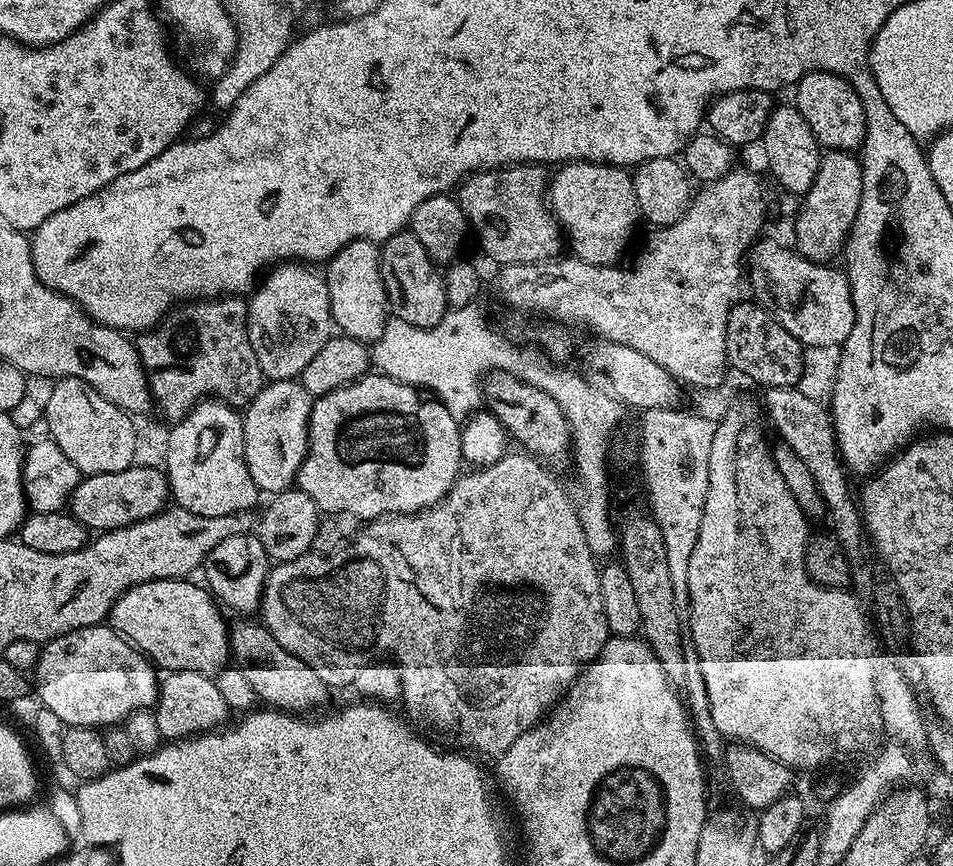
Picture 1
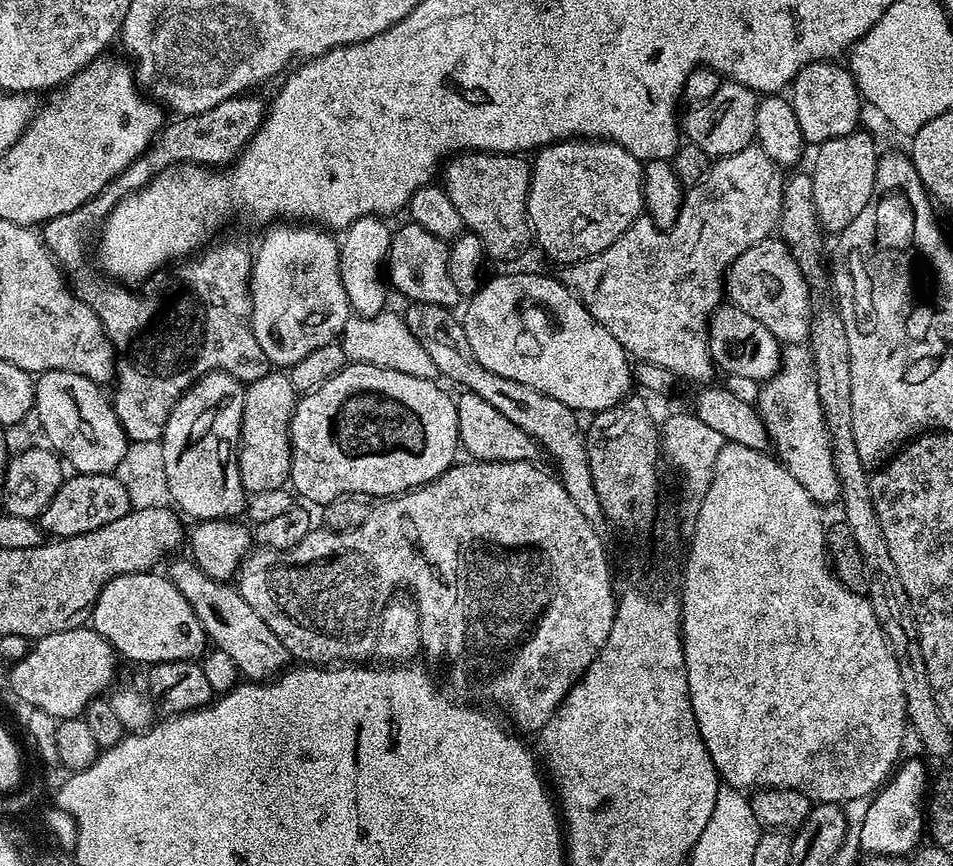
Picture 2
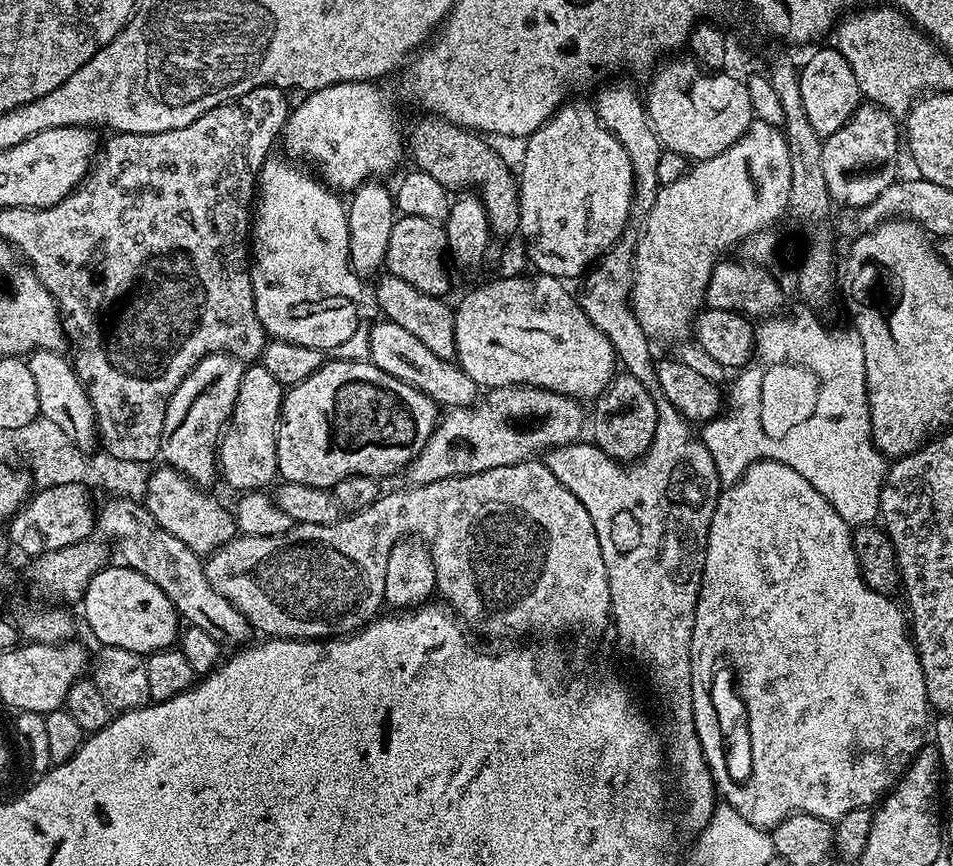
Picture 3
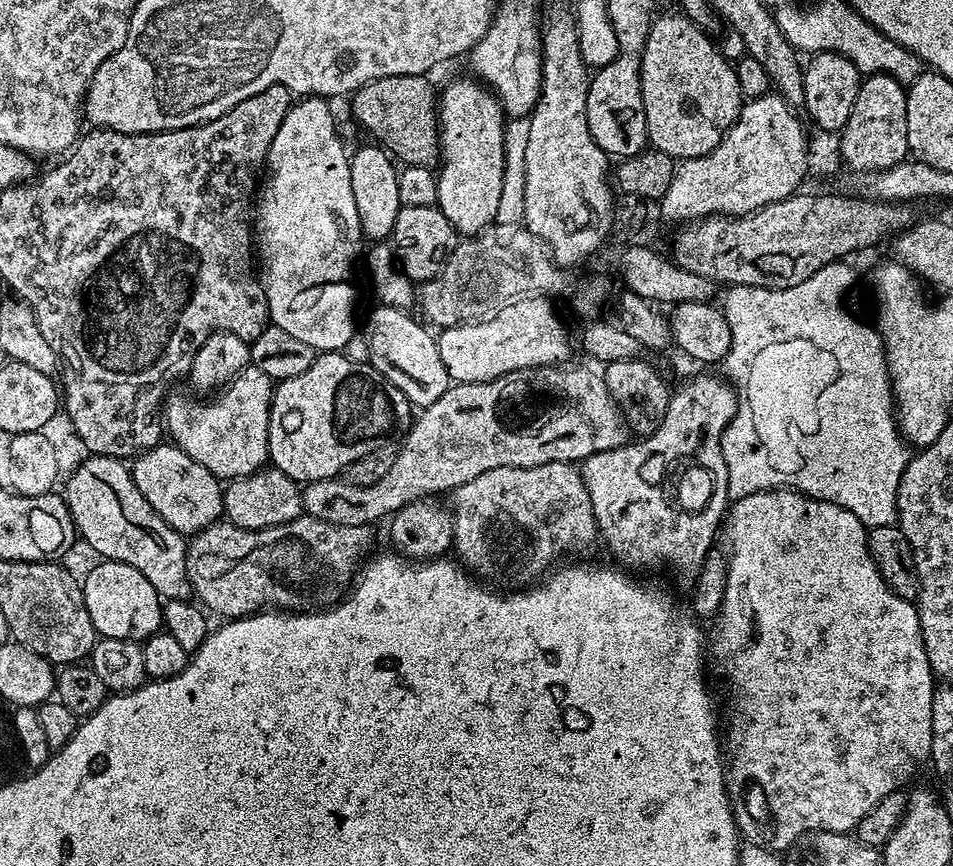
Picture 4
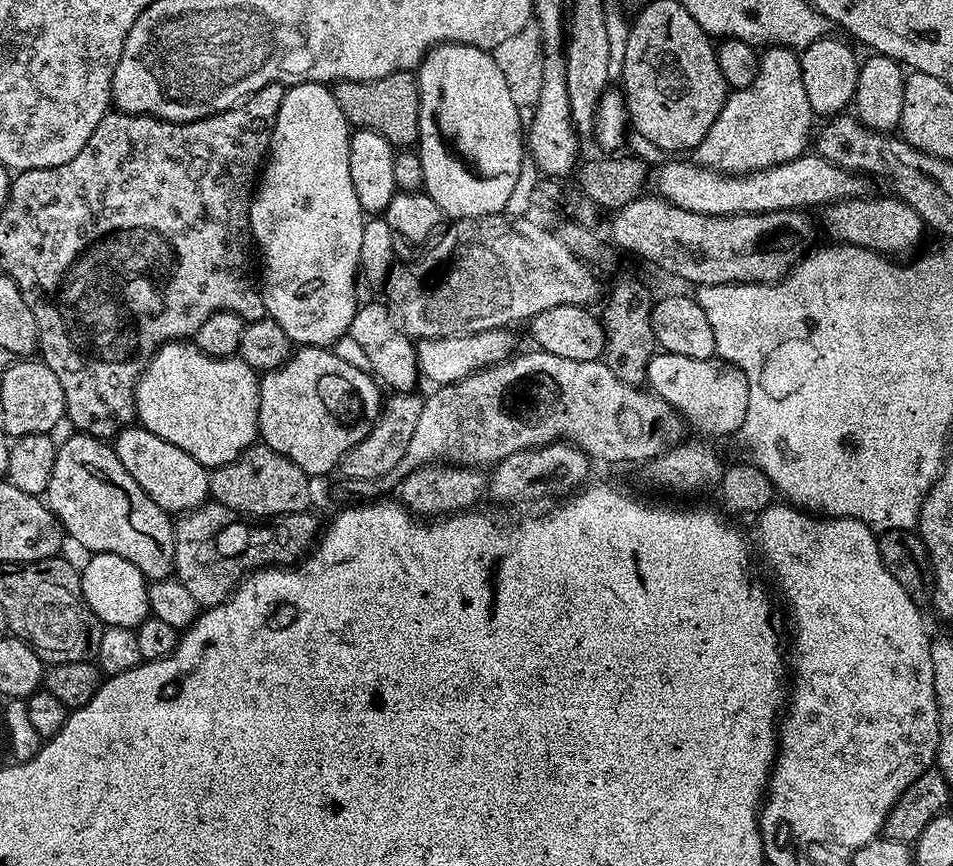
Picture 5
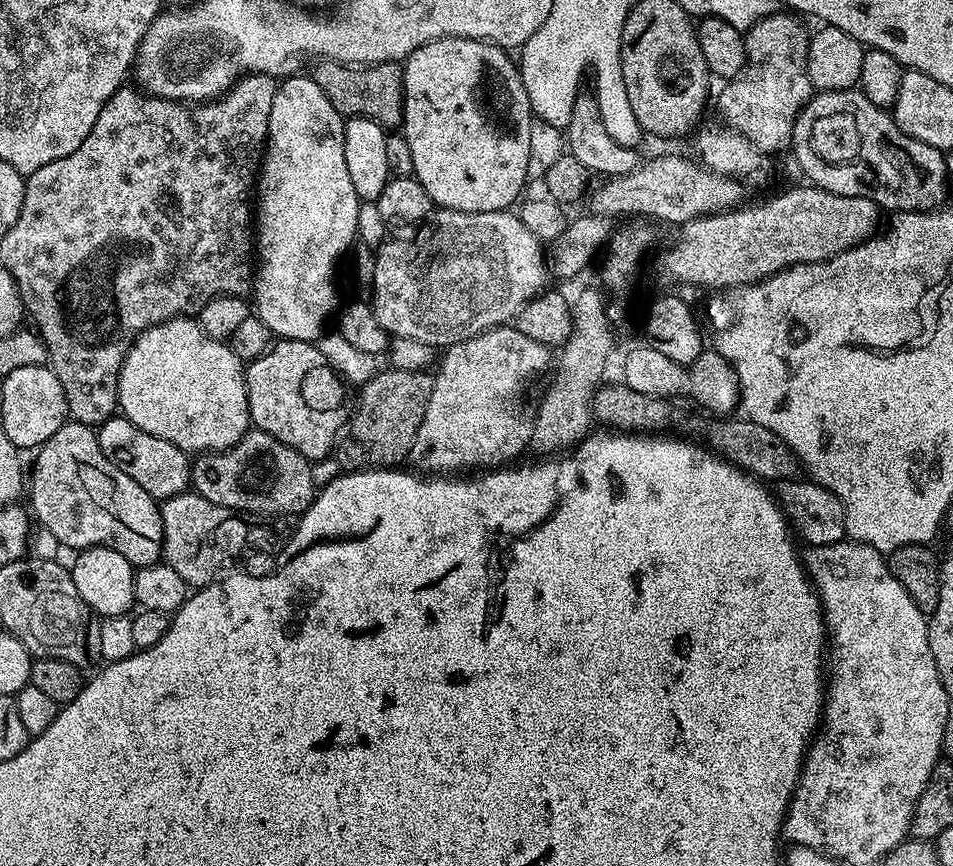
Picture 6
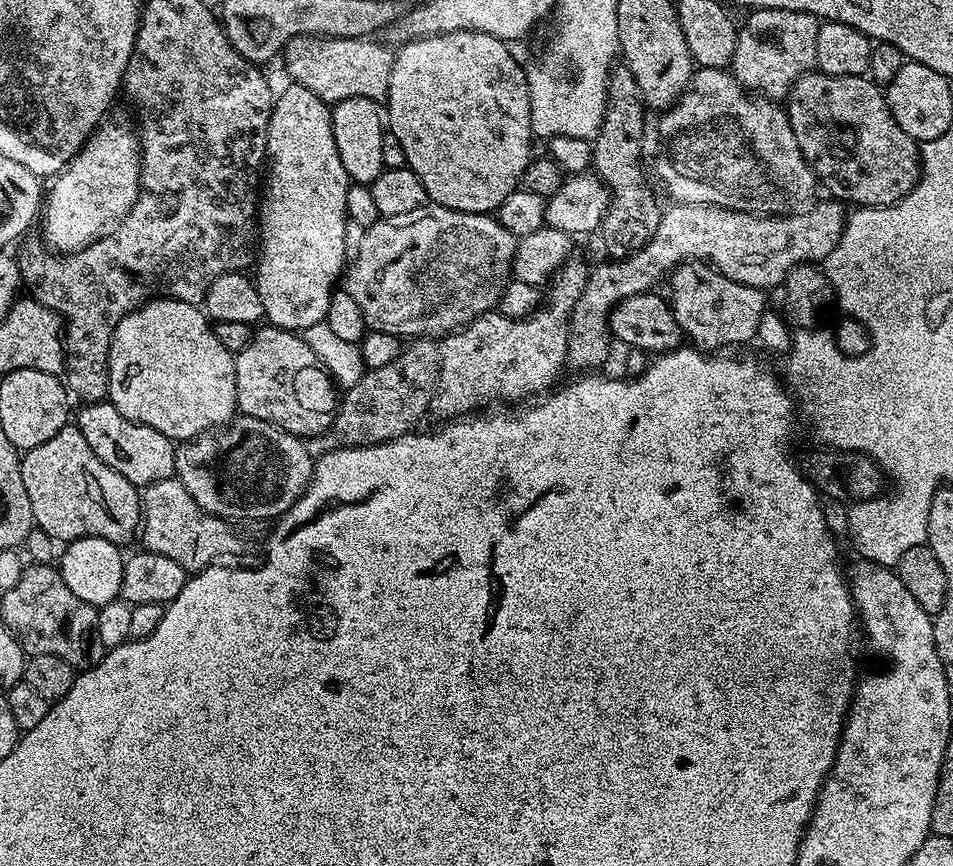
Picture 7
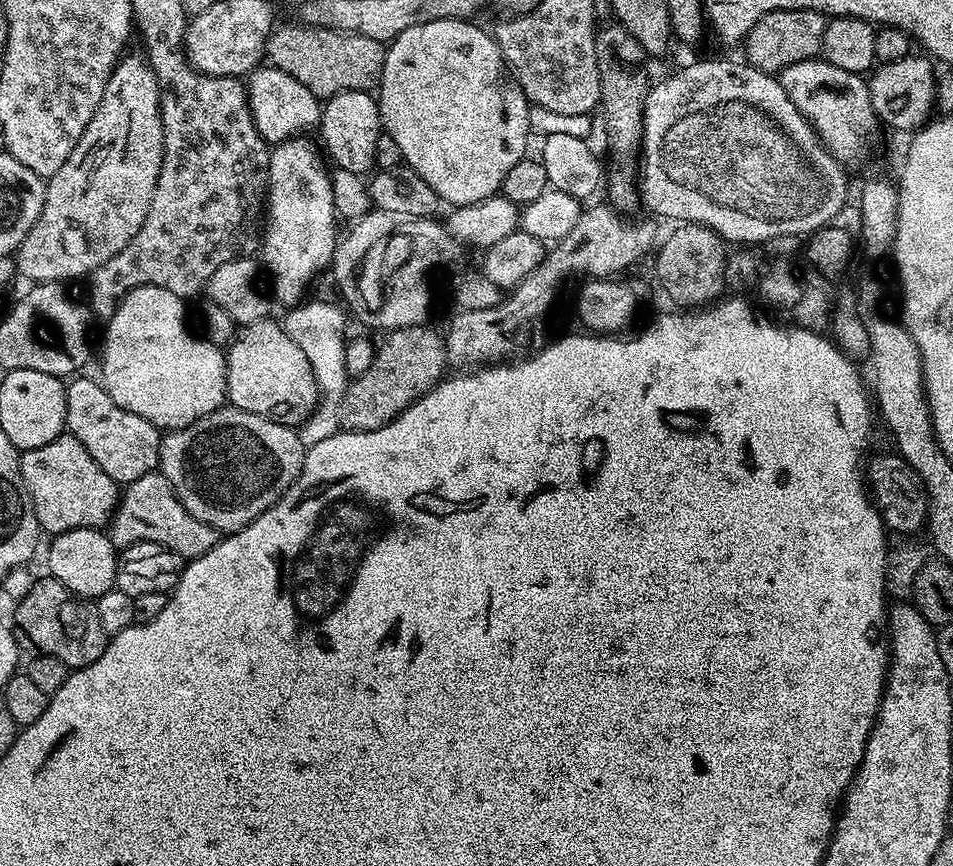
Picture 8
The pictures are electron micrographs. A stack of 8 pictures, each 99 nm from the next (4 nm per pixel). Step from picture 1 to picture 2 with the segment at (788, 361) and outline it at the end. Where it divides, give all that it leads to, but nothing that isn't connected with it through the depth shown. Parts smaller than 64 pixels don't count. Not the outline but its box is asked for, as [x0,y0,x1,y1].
[708,302,782,382]

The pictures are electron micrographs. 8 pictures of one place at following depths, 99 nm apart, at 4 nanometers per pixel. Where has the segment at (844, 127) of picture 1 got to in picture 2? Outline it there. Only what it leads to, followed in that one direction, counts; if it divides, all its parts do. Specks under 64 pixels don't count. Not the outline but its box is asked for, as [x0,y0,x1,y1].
[790,60,862,146]

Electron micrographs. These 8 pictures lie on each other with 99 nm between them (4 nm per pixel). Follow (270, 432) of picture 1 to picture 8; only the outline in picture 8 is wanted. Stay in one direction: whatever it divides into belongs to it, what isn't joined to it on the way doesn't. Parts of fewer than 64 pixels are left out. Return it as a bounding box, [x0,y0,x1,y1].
[100,286,226,430]

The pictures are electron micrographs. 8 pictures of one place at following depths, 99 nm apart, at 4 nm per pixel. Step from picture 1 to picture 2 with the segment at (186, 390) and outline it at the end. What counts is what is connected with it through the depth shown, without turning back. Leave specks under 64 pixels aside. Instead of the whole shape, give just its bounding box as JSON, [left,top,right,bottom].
[74,240,270,442]

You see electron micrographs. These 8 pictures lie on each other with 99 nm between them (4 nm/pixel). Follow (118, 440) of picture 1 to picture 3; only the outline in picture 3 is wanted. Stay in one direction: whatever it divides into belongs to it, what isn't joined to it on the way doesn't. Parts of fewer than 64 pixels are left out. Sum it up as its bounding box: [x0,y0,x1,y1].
[27,351,97,450]

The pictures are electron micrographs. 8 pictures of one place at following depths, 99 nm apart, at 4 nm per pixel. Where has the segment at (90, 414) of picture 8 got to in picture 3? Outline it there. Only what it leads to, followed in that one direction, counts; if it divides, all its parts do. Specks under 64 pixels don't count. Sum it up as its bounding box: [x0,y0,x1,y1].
[142,466,238,558]

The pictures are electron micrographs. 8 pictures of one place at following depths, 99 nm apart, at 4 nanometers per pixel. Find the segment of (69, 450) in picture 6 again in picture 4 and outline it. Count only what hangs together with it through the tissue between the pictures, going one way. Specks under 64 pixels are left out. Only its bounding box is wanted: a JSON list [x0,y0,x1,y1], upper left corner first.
[62,455,193,600]

